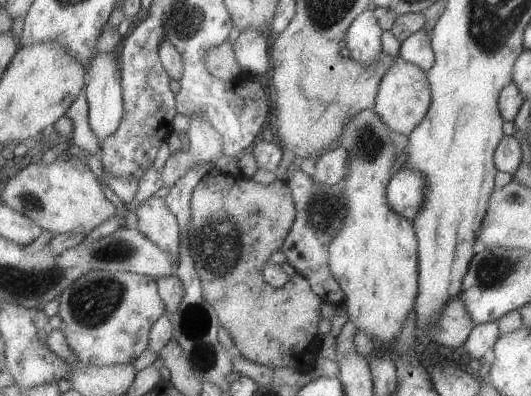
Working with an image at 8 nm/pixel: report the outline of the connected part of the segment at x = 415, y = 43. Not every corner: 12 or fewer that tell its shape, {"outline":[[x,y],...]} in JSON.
{"outline":[[420,29],[399,46],[400,58],[426,72],[434,64],[432,30]]}

